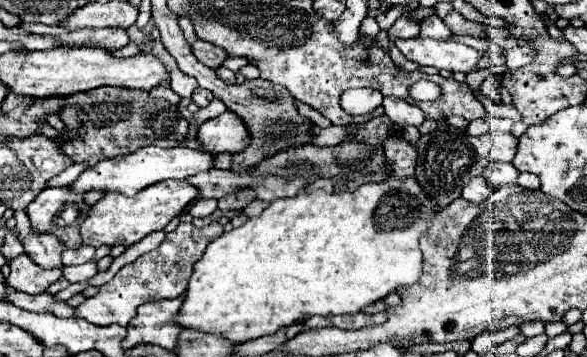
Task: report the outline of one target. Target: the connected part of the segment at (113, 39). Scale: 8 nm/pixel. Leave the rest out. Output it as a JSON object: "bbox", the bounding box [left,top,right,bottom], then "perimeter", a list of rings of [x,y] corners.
{"bbox":[22,23,128,49],"perimeter":[[[22,23],[22,29],[38,35],[54,35],[58,37],[64,45],[88,45],[88,43],[98,43],[104,45],[106,49],[120,49],[128,43],[128,35],[124,29],[118,27],[106,27],[106,29],[80,29],[80,31],[68,31],[60,27],[48,27],[48,25],[28,25]]]}

